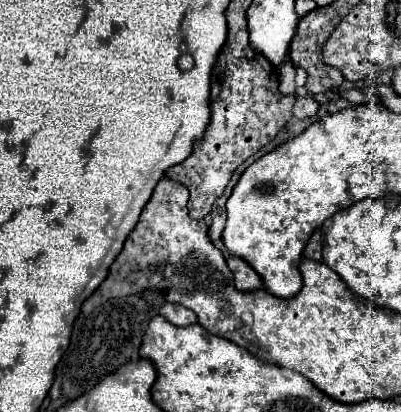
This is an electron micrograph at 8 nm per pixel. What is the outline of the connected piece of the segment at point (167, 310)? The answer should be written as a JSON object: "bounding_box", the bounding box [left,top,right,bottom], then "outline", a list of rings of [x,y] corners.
{"bounding_box":[159,302,197,326],"outline":[[[165,302],[159,310],[161,316],[165,316],[167,320],[171,320],[173,324],[177,326],[189,326],[193,322],[197,322],[197,316],[195,312],[191,312],[189,308],[185,308],[183,304],[171,304],[171,302]]]}

